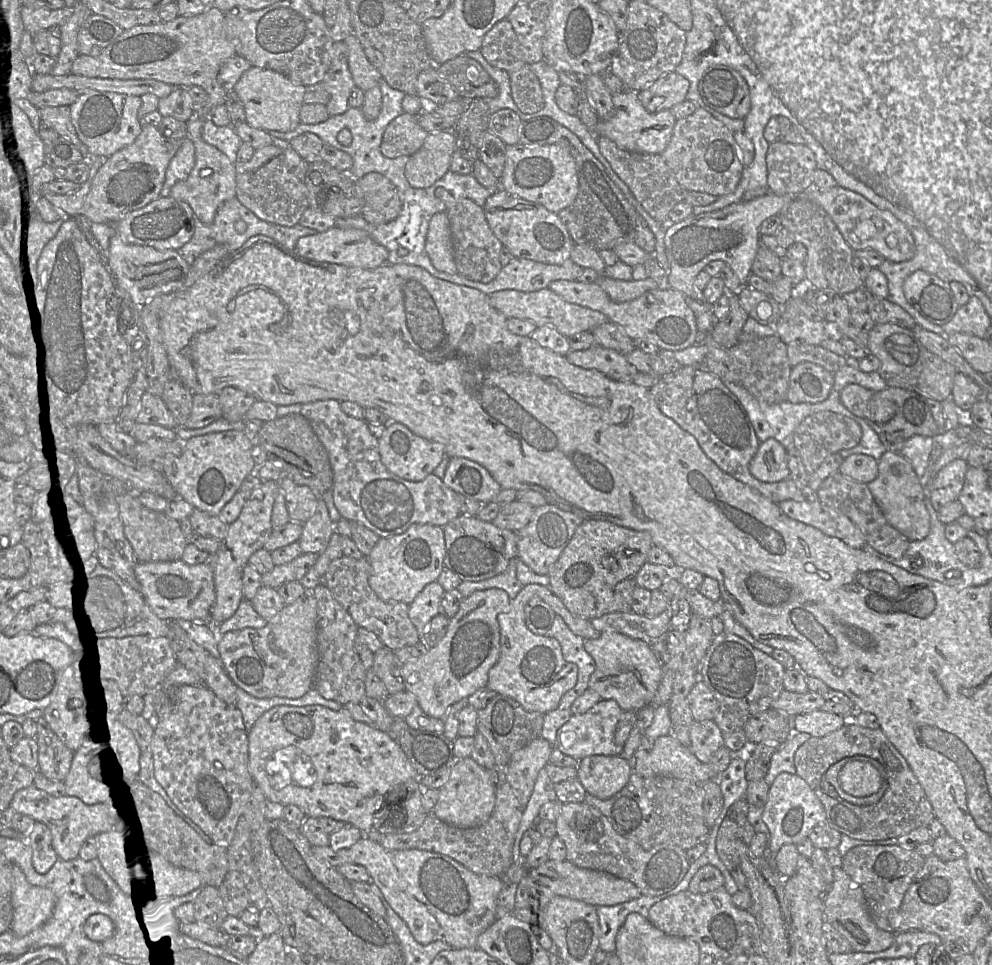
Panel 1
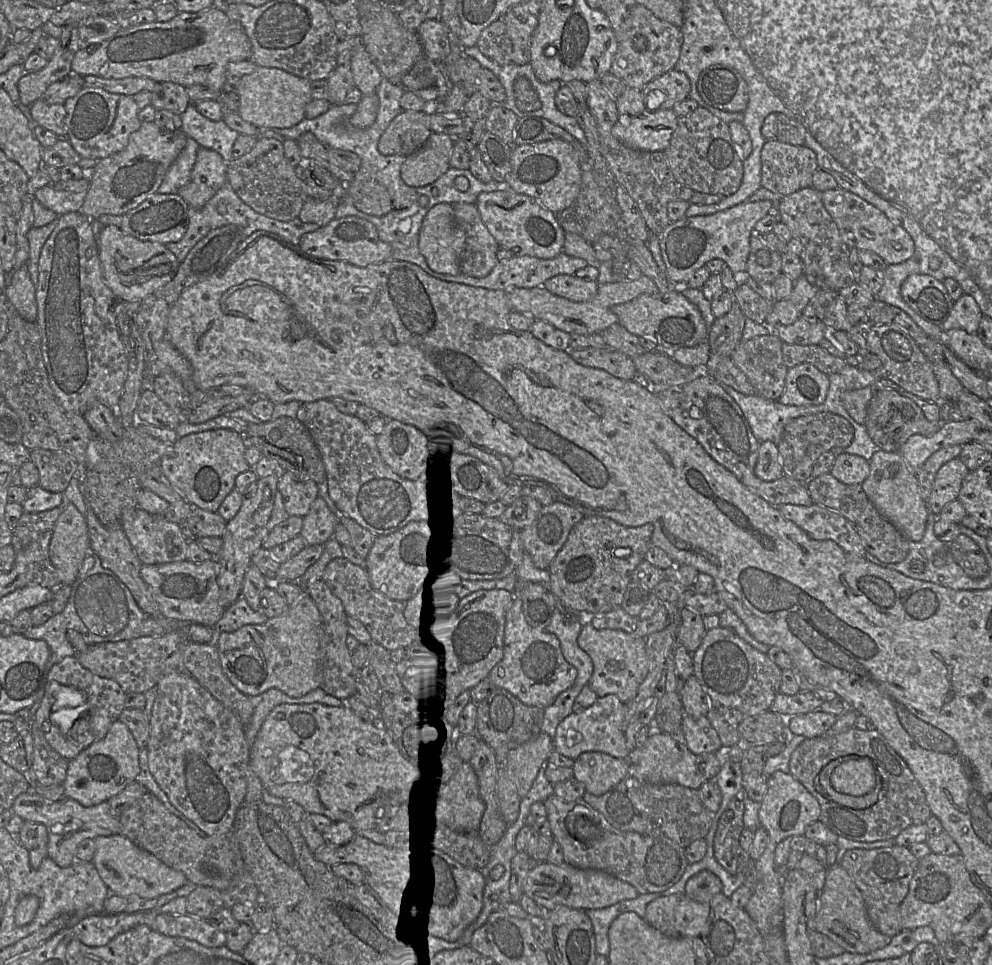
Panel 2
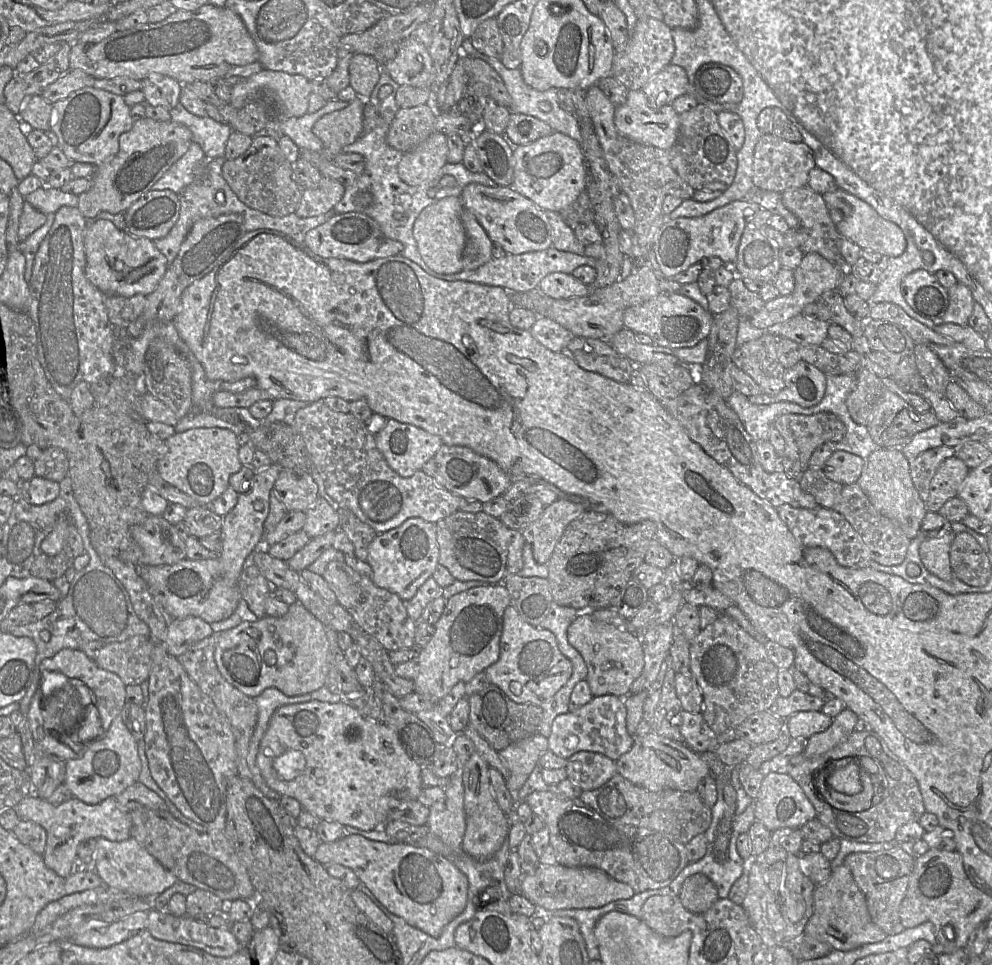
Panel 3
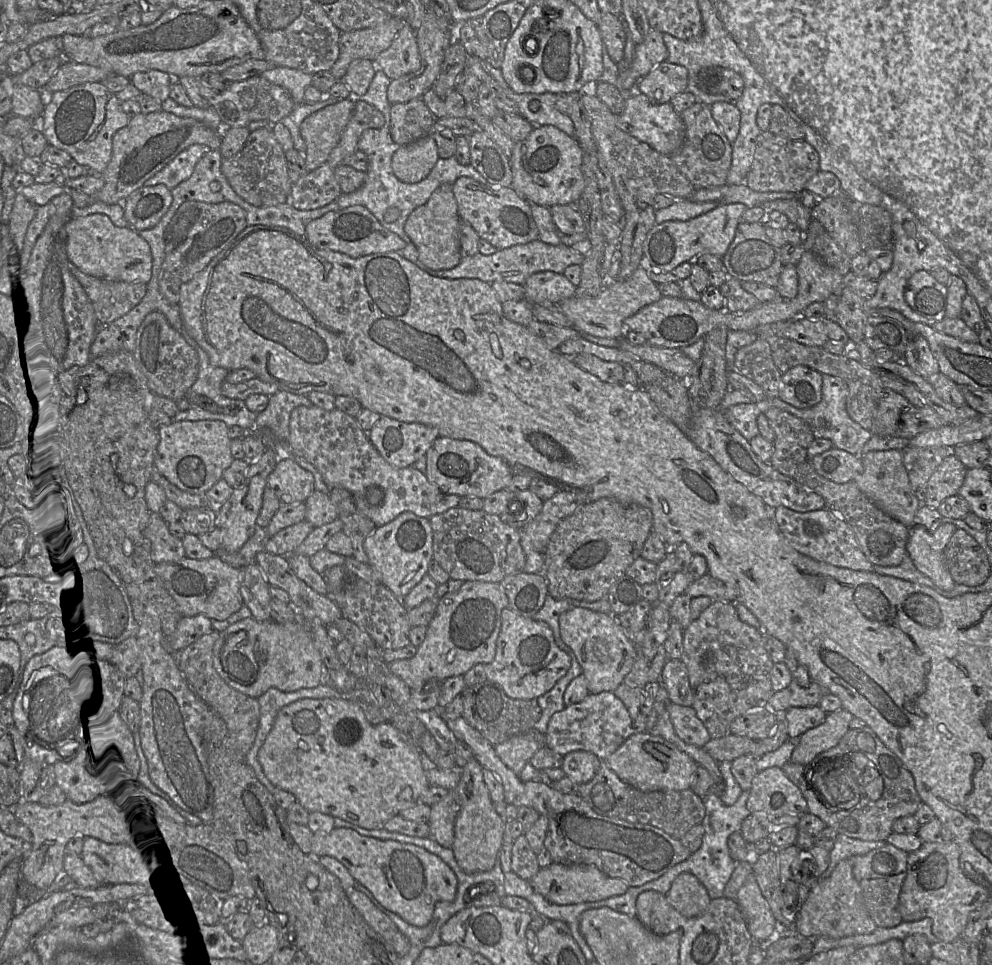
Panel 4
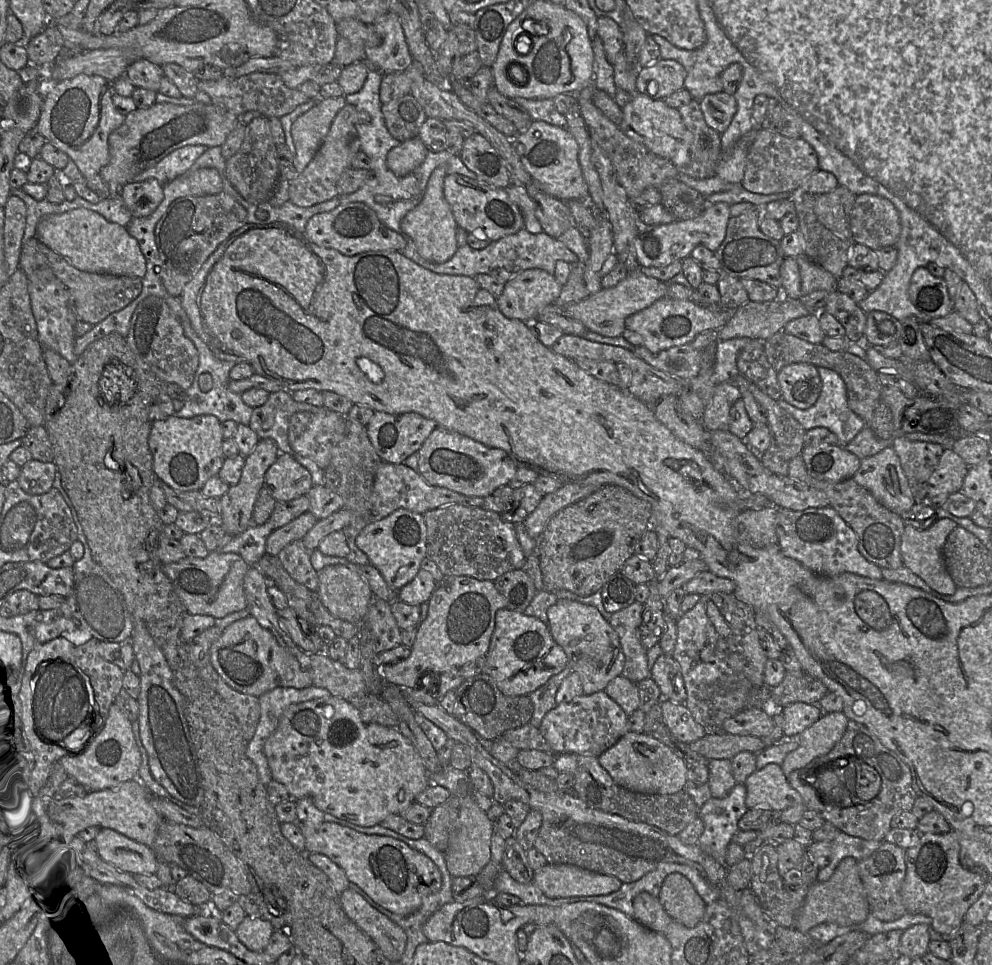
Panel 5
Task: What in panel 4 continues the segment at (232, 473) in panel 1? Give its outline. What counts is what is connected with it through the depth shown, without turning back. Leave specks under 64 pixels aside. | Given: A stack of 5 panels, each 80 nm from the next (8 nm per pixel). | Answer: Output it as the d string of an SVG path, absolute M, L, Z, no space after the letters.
M221 420L175 421L157 428L159 444L155 452L155 469L170 483L181 490L205 494L223 477L223 472L231 465L229 426Z

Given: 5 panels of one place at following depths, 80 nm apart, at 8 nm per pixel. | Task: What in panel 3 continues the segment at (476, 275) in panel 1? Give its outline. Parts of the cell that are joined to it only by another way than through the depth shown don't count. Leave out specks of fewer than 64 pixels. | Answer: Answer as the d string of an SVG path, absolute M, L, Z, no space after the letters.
M465 208L461 213L461 222L466 235L462 252L462 267L467 271L476 270L493 258L494 243L474 214Z

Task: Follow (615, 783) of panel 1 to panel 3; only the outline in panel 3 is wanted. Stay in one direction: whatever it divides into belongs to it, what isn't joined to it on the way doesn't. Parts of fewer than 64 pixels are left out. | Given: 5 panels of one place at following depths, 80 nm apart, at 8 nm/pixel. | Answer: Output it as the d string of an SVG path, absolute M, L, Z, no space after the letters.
M578 751L567 759L567 778L583 791L594 790L617 774L616 761L591 751Z

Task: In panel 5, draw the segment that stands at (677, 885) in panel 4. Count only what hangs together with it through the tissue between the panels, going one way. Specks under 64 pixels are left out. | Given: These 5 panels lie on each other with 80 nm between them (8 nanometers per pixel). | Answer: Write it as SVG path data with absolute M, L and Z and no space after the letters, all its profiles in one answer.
M679 873L669 874L664 879L658 899L667 914L687 928L698 925L707 907L693 884Z

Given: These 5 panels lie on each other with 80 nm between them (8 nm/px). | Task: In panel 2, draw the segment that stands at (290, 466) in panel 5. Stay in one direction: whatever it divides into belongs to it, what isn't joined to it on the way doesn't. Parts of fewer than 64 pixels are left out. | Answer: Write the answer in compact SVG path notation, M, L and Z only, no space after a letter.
M281 471L277 490L282 494L289 516L304 517L319 496L319 486L316 482L297 480L287 471Z

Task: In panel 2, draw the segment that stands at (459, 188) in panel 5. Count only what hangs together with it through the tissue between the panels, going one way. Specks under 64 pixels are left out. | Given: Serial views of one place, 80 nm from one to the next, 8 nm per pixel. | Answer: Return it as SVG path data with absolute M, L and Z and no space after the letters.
M507 188L480 193L475 205L479 210L484 225L498 245L510 251L513 256L533 256L541 259L551 259L563 252L566 232L559 224L556 214L544 208L534 198Z

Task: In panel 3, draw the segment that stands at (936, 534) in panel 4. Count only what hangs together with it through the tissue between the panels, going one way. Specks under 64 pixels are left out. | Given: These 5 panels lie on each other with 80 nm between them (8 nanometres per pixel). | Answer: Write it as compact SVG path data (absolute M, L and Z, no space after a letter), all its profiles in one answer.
M951 530L941 537L927 537L919 547L919 556L923 566L944 581L950 581L953 578L949 551L956 534Z

